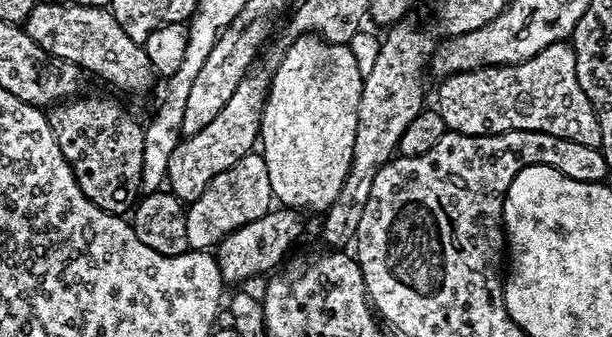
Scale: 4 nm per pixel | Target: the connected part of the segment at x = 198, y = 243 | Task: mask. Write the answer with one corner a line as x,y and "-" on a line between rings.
261,151
249,152
236,166
228,166
212,182
208,182
208,190
200,194
200,198
189,201
186,209
188,222
188,249
210,250
221,242
232,230
244,226
248,222
256,222
263,214
271,211
274,191
268,182
268,166
264,162

